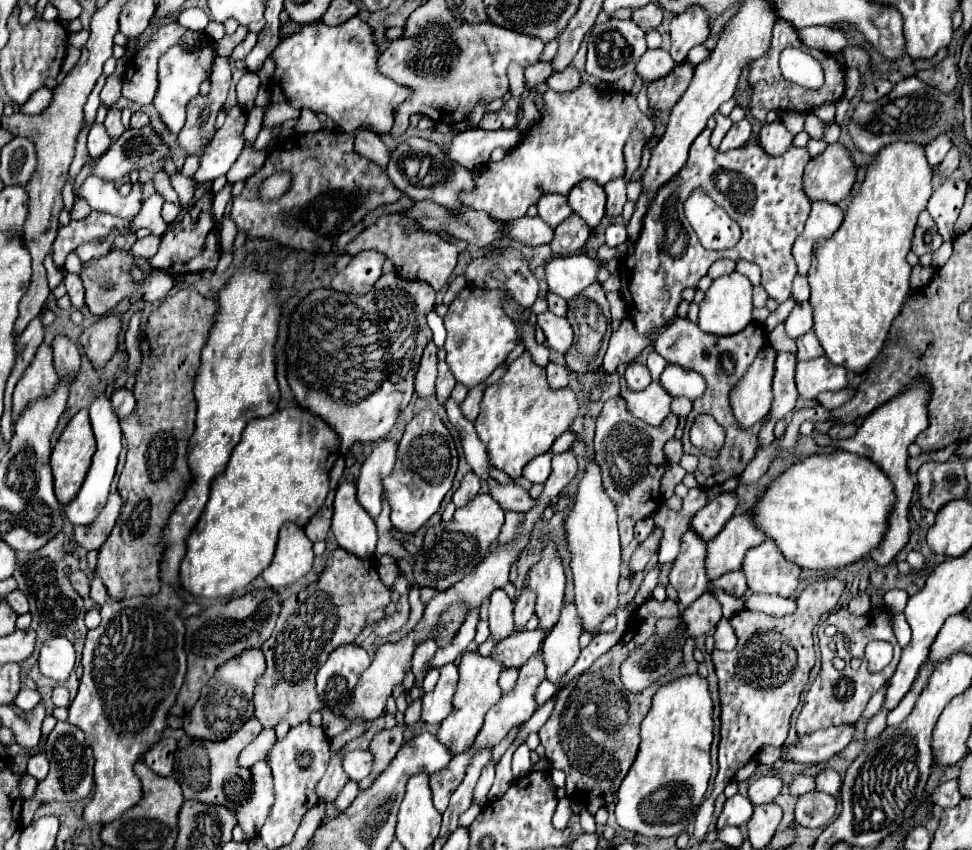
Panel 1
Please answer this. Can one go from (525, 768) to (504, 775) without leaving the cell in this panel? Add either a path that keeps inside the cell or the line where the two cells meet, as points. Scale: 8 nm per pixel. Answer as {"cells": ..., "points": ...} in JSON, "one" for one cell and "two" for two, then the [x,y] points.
{"cells":"two","points":[[515,780],[511,770],[512,755],[514,751],[516,751],[516,749],[518,749],[518,747],[520,747],[520,745],[523,744],[523,741]]}

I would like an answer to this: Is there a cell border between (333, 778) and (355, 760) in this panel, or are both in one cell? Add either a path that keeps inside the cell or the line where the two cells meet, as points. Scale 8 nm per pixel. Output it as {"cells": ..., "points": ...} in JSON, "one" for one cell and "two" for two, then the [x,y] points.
{"cells":"two","points":[[343,755],[342,765],[344,771],[348,774],[349,780]]}

